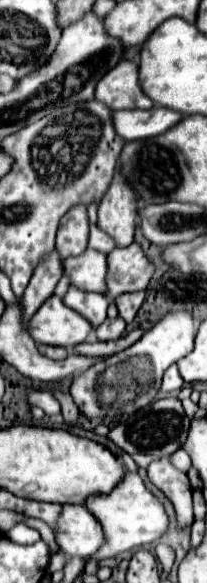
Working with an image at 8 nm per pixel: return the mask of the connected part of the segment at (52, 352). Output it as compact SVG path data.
M37 345L37 349L41 351L41 355L49 357L49 359L65 359L65 357L67 357L67 349L65 349L65 347L53 347L53 345Z

